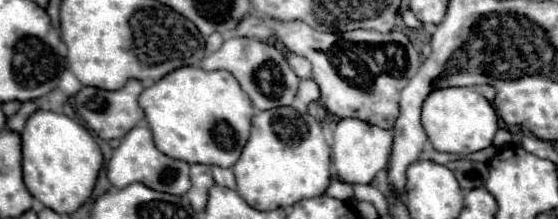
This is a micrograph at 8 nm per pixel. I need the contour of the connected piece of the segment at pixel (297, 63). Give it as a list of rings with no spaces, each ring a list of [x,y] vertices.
[[[289,52],[289,54],[285,54],[285,58],[287,58],[287,64],[291,66],[291,70],[295,70],[295,74],[299,78],[311,78],[311,64],[303,56]]]

